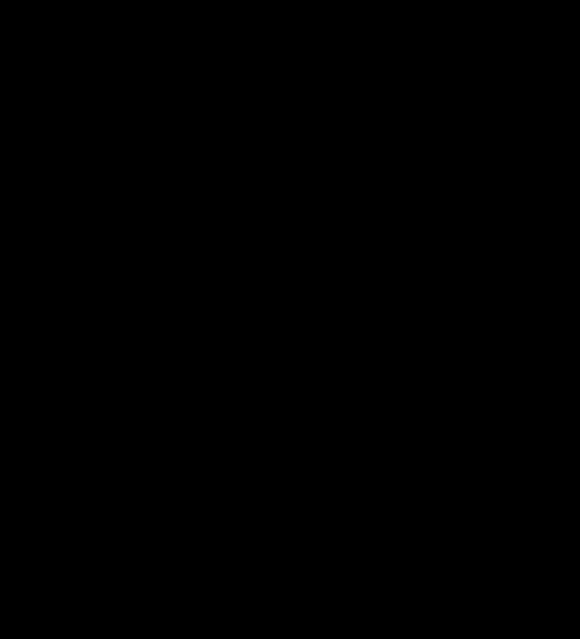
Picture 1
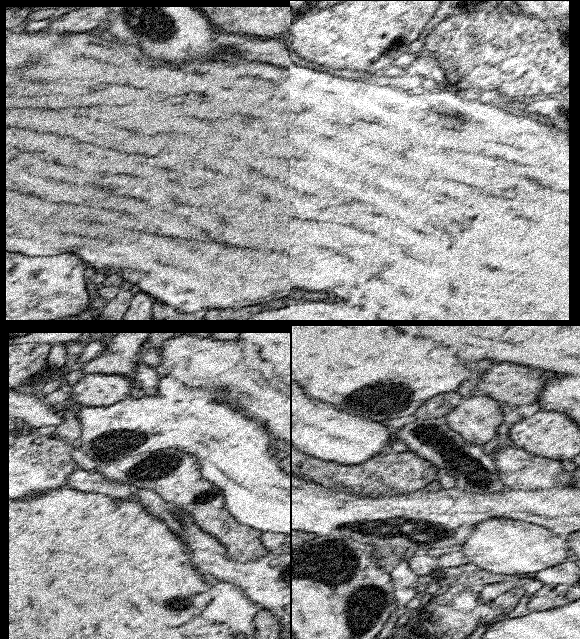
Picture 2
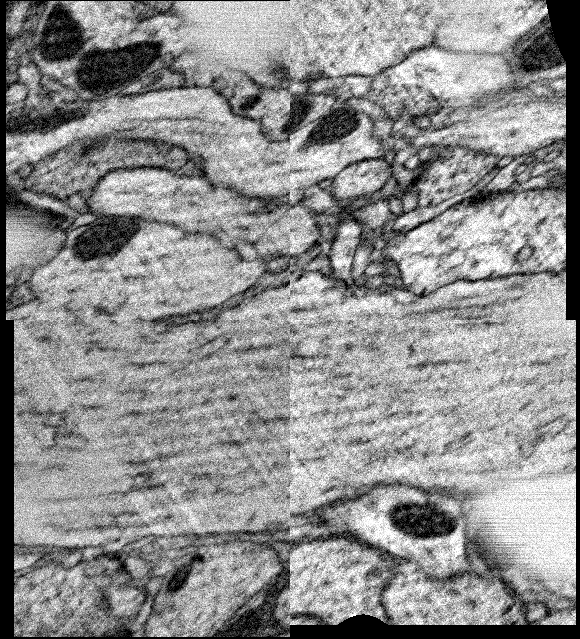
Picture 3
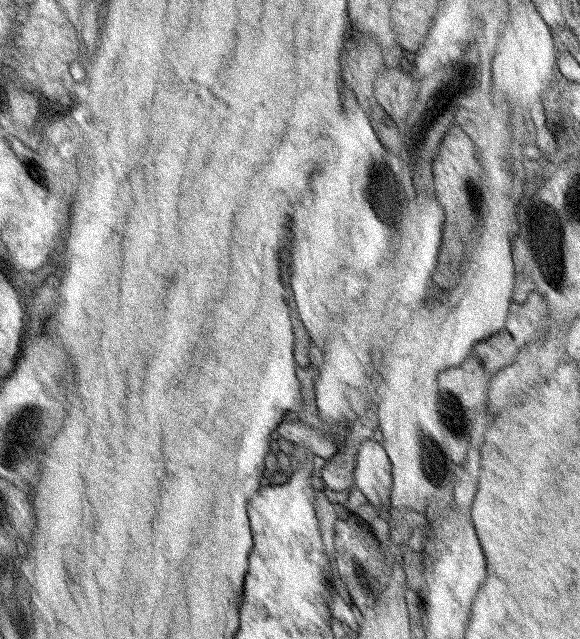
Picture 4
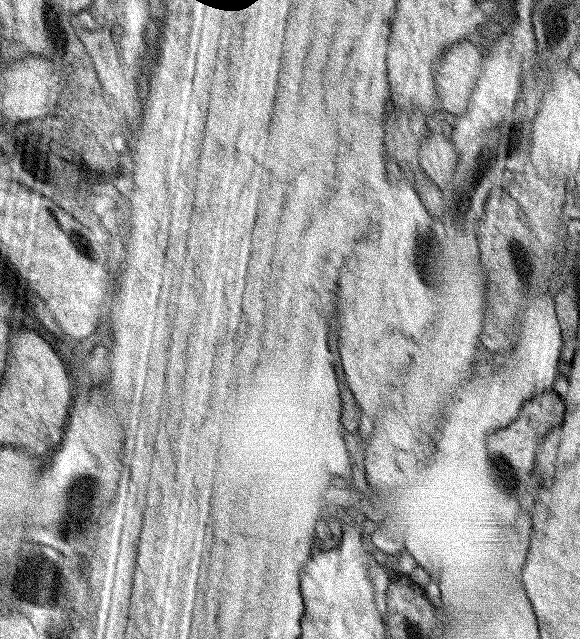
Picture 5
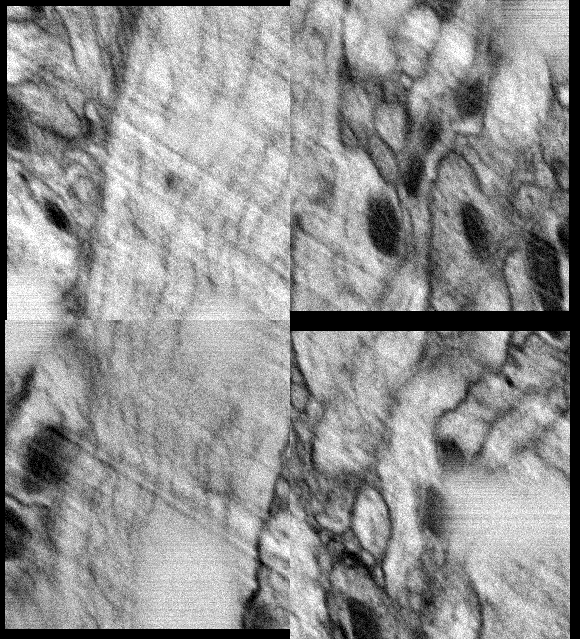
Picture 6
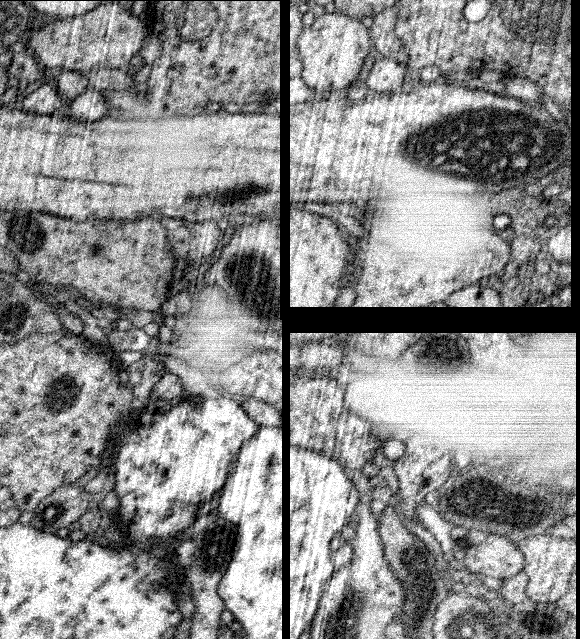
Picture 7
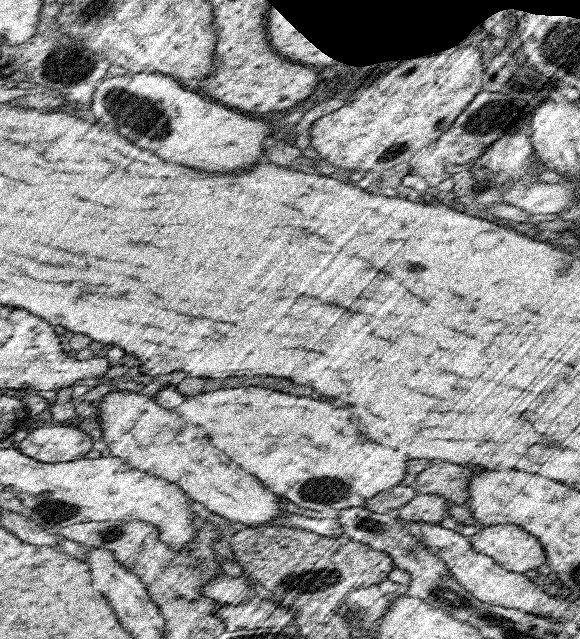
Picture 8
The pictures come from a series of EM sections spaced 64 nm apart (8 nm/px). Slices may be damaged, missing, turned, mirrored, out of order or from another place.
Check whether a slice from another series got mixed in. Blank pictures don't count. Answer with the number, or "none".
7

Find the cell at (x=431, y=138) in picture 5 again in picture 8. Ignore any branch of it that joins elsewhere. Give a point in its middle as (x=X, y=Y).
(x=431, y=508)

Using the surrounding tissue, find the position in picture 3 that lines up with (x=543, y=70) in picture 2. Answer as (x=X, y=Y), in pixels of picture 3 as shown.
(x=27, y=601)

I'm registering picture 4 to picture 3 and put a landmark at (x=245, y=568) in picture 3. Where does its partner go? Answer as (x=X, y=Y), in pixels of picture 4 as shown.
(x=25, y=236)

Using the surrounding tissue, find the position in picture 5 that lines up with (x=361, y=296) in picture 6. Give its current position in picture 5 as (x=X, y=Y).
(x=413, y=337)

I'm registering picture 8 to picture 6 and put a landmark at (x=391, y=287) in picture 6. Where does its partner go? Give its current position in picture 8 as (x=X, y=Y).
(x=268, y=488)

